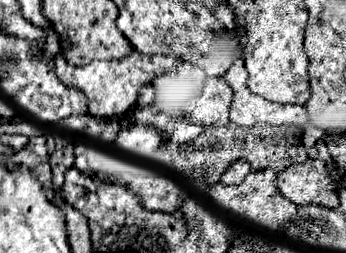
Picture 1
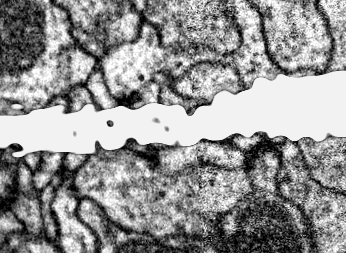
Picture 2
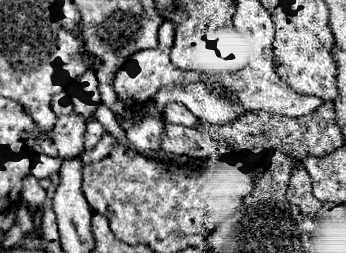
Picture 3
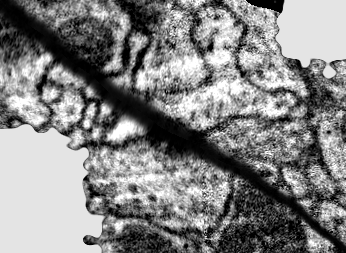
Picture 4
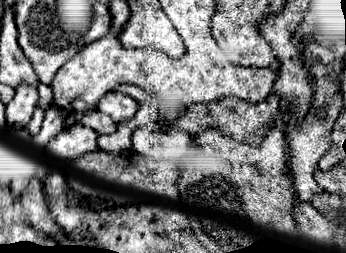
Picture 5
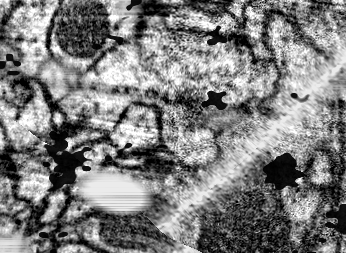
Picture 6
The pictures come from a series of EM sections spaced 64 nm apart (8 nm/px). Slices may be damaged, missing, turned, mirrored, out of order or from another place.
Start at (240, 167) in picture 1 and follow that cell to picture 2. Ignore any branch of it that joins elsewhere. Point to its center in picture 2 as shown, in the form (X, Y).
(249, 142)

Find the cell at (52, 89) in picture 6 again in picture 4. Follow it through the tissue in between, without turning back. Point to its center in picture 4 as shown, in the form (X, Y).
(67, 115)

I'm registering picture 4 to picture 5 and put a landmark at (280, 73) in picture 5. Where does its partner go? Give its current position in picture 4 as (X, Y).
(305, 93)

